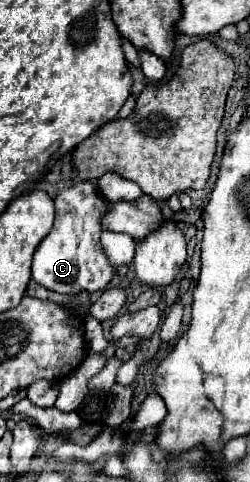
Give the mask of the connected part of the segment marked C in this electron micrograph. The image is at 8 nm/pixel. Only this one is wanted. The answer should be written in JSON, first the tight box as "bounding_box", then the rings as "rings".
{"bounding_box":[32,180,114,294],"rings":[[[82,180],[72,188],[62,190],[54,198],[56,220],[48,236],[40,242],[34,252],[32,278],[48,290],[58,294],[78,292],[102,292],[114,278],[114,268],[108,262],[100,242],[100,220],[106,212],[106,202],[90,180]]]}

